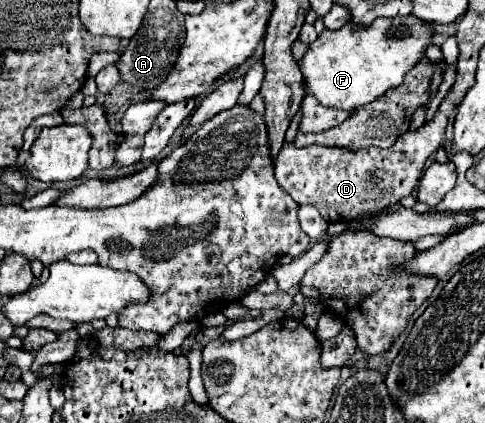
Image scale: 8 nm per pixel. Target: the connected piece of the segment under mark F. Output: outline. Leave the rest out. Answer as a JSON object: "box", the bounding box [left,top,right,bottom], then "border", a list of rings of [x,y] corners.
{"box":[299,16,433,110],"border":[[[415,16],[377,18],[365,28],[347,22],[335,32],[325,30],[309,46],[299,68],[305,76],[307,90],[313,92],[323,106],[353,110],[377,100],[387,90],[397,88],[413,64],[425,56],[427,44],[433,42],[431,38],[433,28]]]}

